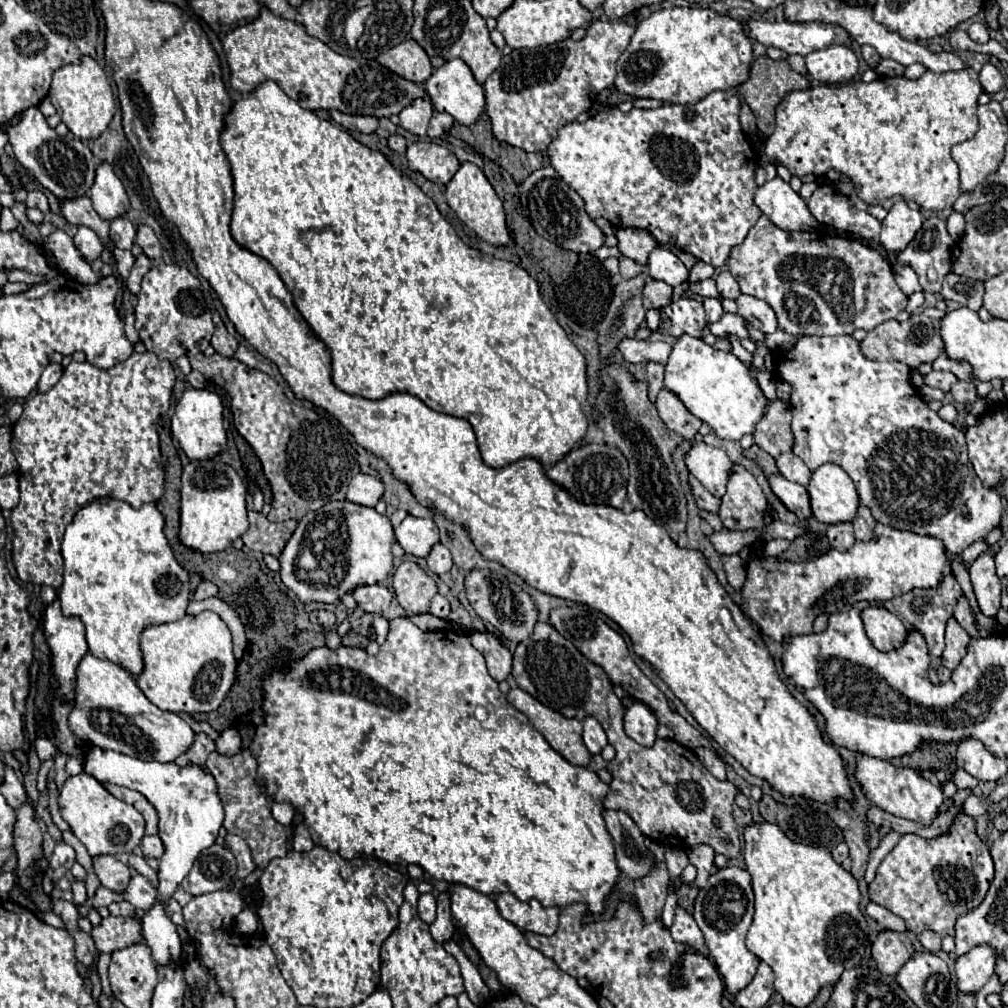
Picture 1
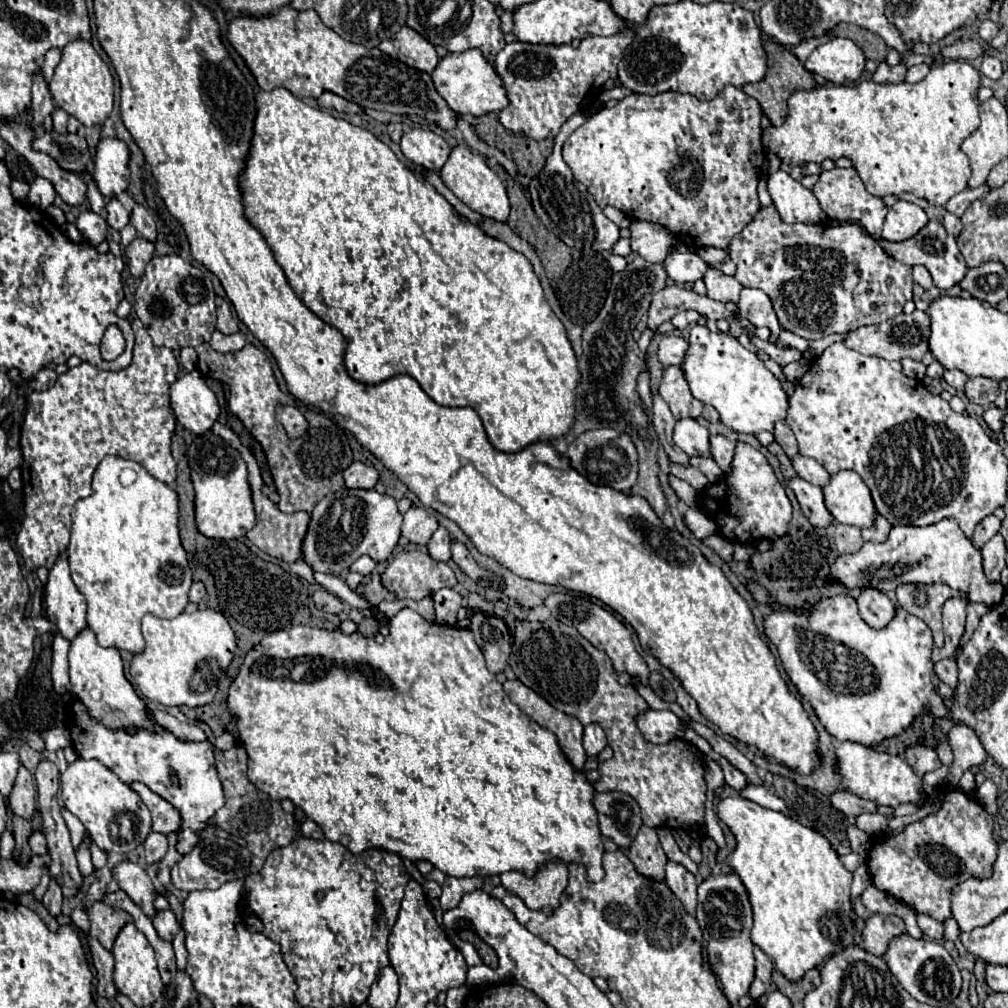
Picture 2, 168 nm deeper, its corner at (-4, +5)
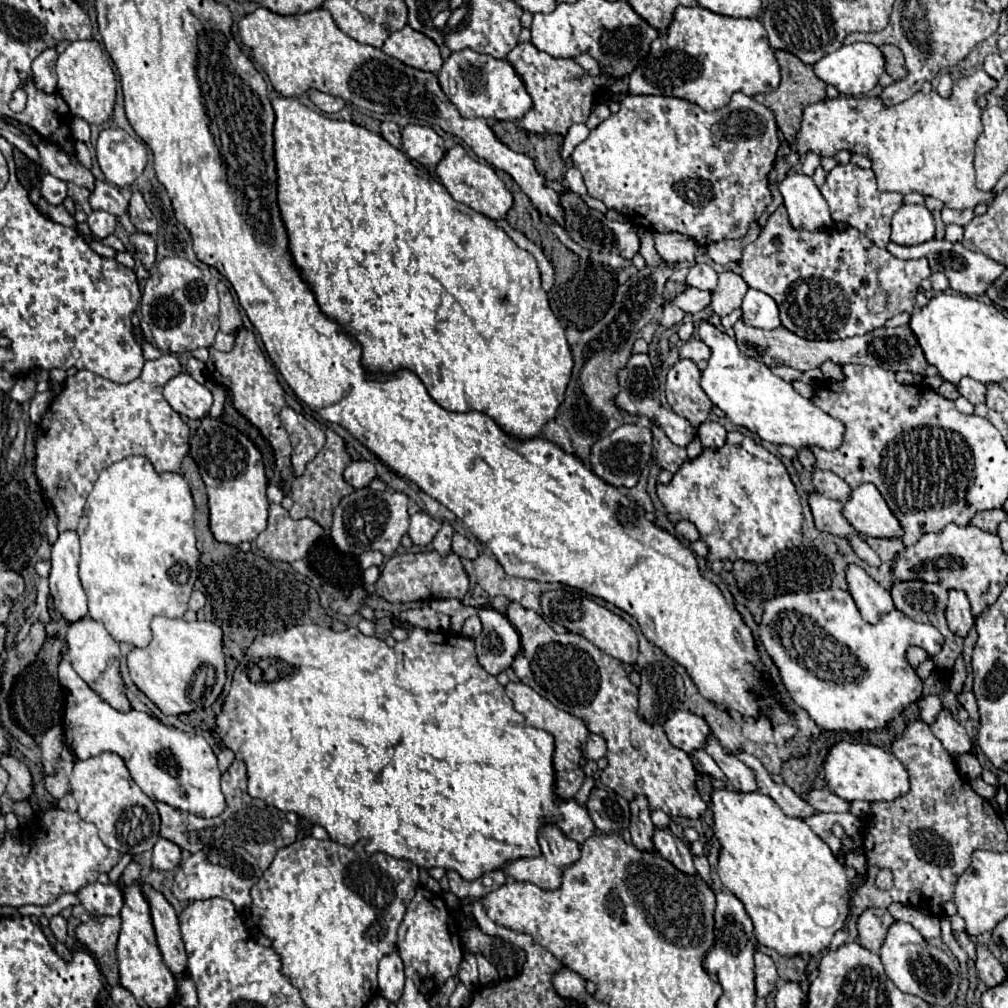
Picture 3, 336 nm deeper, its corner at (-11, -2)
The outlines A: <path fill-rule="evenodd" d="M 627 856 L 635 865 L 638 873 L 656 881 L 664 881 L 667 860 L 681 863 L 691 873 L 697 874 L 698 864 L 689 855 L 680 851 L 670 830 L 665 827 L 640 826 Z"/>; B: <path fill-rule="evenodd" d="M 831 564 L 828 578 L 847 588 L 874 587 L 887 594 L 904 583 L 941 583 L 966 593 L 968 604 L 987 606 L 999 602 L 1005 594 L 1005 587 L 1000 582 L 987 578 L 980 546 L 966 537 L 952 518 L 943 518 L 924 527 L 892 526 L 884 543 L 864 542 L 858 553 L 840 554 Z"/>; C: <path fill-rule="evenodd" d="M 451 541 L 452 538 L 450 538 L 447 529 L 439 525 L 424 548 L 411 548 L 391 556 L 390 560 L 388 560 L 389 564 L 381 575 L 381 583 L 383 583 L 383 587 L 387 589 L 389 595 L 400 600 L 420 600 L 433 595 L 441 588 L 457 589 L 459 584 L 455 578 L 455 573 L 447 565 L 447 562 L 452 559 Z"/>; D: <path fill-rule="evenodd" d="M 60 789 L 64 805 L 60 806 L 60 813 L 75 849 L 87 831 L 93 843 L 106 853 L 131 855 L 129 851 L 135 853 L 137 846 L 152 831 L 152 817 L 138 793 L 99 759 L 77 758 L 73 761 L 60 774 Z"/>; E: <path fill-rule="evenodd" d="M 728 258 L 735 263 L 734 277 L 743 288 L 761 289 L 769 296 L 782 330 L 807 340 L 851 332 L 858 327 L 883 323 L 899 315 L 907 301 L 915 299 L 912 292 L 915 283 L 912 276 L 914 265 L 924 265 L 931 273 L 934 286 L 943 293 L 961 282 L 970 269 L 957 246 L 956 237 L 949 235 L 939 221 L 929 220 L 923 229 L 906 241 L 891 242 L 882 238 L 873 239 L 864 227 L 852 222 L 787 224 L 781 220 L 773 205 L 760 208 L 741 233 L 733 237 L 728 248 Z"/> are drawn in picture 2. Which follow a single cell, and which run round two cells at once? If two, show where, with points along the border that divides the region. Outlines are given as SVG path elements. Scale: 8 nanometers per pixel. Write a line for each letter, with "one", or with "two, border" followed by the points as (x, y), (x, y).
A: two, border (656, 828), (658, 841), (668, 859)
B: one
C: two, border (424, 548), (436, 560), (446, 562)
D: two, border (63, 806), (76, 818), (86, 830)
E: two, border (878, 240), (877, 242), (894, 258), (912, 265)

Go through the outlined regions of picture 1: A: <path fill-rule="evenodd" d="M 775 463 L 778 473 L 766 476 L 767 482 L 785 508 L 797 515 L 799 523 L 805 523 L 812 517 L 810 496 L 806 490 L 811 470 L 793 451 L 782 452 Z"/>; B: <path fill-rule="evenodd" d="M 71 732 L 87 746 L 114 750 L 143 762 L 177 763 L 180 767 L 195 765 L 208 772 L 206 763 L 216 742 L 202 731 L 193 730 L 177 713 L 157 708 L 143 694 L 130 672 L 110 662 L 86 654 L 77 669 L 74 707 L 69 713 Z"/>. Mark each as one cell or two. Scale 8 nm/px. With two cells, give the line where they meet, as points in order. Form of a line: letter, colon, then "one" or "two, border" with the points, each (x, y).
A: two, border (778, 473), (790, 481), (805, 486)
B: two, border (197, 730), (193, 744), (175, 762)

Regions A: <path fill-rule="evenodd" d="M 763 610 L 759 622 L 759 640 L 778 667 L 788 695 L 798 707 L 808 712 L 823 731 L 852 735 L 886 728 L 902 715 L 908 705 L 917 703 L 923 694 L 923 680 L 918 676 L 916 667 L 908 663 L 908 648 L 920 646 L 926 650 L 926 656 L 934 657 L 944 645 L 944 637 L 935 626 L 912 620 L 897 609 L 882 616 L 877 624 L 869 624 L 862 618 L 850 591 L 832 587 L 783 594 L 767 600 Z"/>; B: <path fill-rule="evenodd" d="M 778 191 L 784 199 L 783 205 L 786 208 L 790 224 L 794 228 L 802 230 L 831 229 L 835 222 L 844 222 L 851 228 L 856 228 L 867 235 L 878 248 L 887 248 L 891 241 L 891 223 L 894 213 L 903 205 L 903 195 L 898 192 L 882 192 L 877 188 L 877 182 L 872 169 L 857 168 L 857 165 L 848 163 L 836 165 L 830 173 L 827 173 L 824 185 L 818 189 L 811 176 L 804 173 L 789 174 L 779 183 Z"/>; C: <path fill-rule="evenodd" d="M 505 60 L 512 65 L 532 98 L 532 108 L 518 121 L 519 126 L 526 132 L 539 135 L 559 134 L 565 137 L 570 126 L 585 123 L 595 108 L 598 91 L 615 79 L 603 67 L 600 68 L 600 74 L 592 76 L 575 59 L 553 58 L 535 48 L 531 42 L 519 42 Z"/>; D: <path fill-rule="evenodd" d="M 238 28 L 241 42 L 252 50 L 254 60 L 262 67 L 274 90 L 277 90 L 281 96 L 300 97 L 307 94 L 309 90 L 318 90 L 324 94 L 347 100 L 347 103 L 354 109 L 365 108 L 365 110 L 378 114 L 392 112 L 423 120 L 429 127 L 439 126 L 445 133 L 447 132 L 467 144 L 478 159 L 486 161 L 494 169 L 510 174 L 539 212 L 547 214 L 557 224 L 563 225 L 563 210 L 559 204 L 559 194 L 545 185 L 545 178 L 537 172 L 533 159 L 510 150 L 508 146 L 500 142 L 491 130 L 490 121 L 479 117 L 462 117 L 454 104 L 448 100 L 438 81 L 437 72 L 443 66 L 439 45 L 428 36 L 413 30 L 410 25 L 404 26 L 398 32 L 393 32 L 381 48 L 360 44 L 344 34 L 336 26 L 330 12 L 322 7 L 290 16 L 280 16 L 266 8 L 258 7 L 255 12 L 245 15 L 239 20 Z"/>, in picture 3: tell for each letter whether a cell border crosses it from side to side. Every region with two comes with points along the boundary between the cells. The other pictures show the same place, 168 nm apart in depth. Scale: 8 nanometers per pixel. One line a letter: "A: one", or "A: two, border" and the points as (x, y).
A: one
B: two, border (819, 189), (828, 206), (829, 214), (835, 221)
C: one
D: two, border (380, 49), (407, 65), (436, 74)

